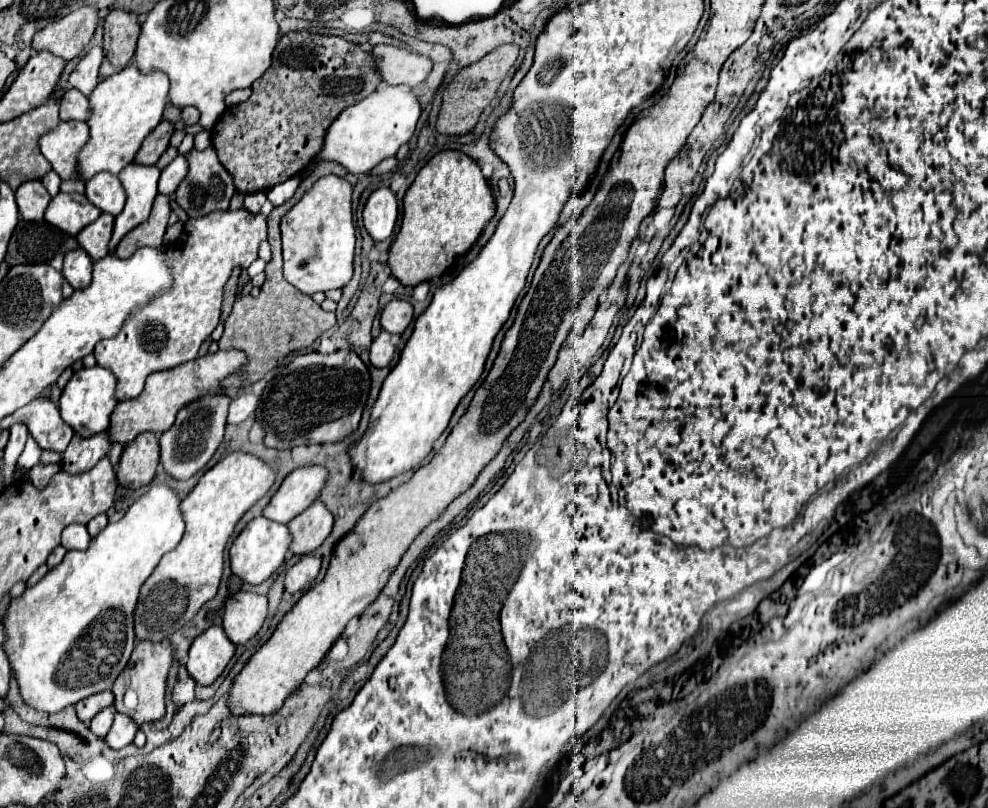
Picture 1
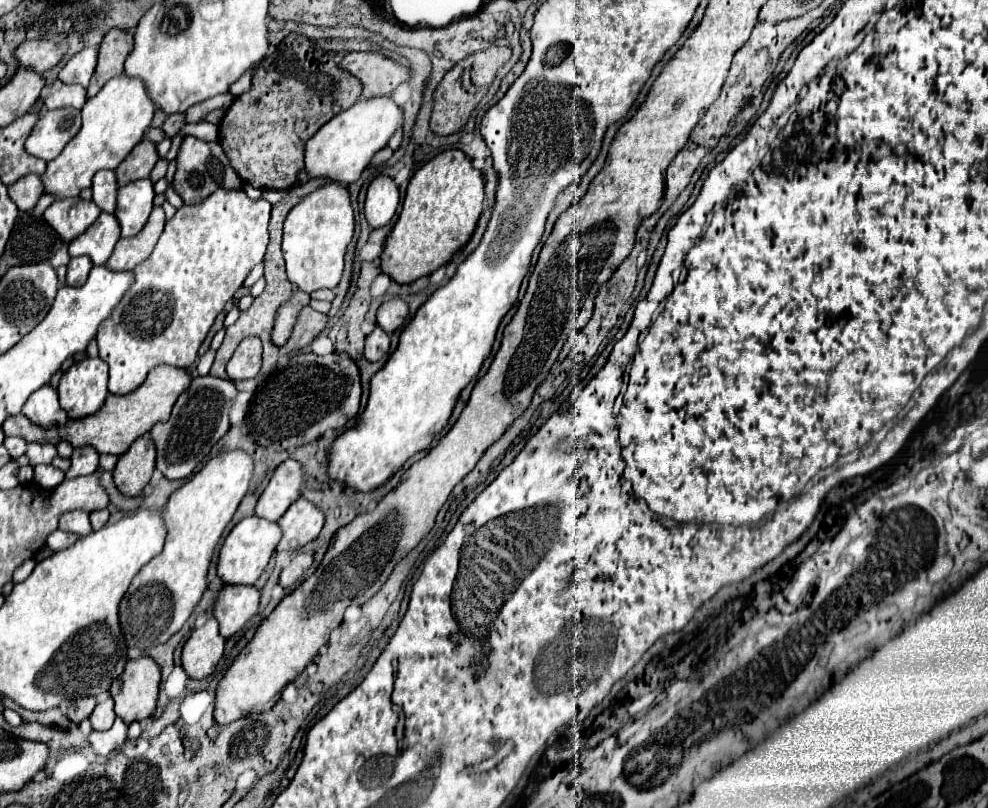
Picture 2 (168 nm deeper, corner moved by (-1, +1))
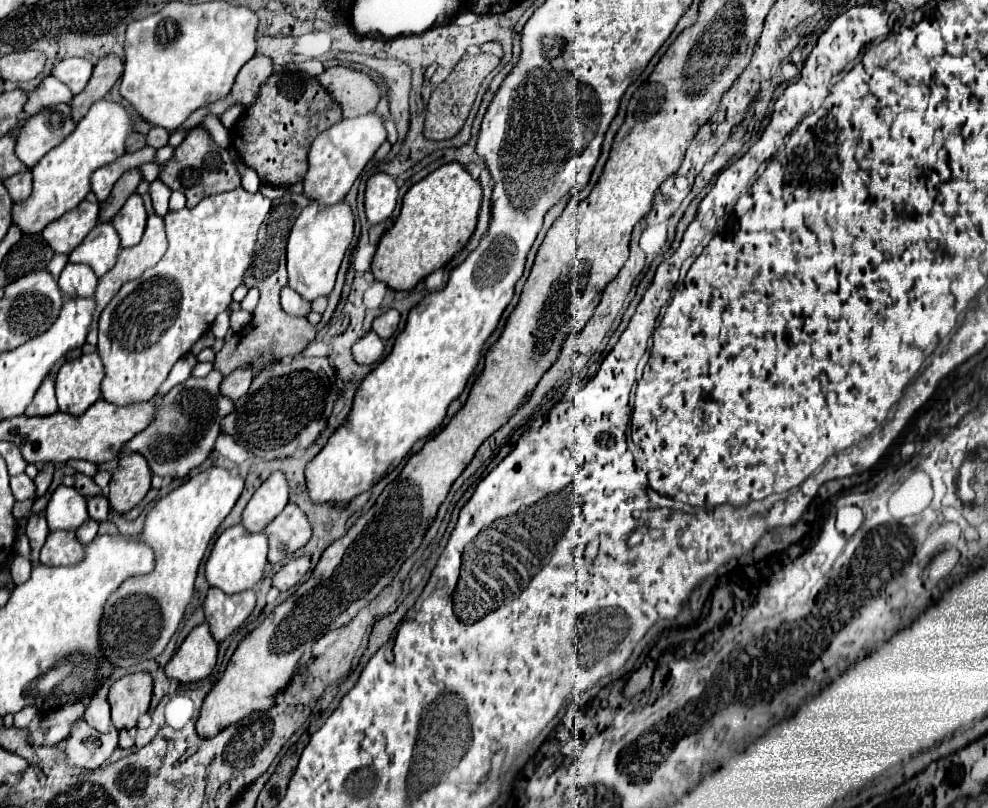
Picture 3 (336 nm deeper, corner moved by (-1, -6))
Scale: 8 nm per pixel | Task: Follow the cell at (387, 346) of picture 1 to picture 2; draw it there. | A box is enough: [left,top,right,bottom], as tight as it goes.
[364,327,390,361]

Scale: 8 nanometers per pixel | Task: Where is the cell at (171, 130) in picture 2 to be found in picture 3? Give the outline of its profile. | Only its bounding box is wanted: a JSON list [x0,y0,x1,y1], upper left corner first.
[146,128,170,148]

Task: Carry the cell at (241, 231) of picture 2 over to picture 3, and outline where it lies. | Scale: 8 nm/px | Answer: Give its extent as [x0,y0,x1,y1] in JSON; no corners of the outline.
[98,188,270,406]

